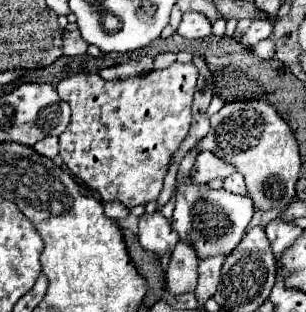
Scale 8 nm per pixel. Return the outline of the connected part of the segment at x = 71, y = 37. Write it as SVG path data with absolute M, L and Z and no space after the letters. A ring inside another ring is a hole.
M64 31L62 41L64 41L62 51L64 51L64 55L70 55L70 57L84 55L88 49L88 43L82 39L80 31Z

